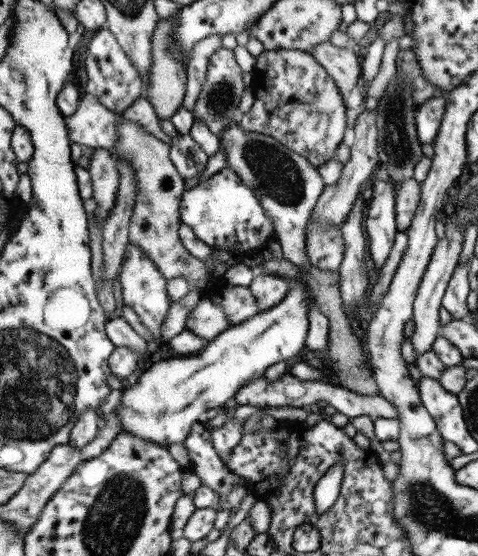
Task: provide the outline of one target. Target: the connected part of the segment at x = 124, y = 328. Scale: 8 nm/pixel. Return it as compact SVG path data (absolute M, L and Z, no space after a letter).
M122 315L109 321L107 323L106 332L109 335L109 339L113 340L113 343L119 347L130 347L134 349L140 357L141 369L146 369L150 362L149 352L147 351L147 341L141 338L141 335L131 327L131 324L122 317Z

